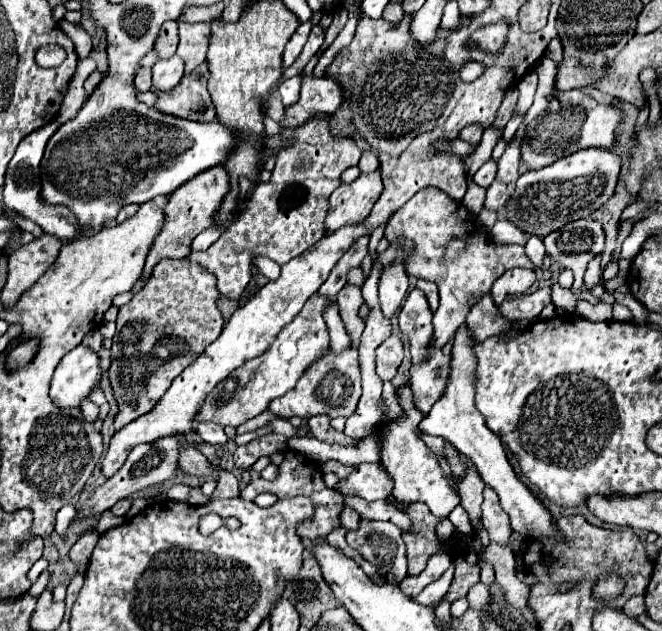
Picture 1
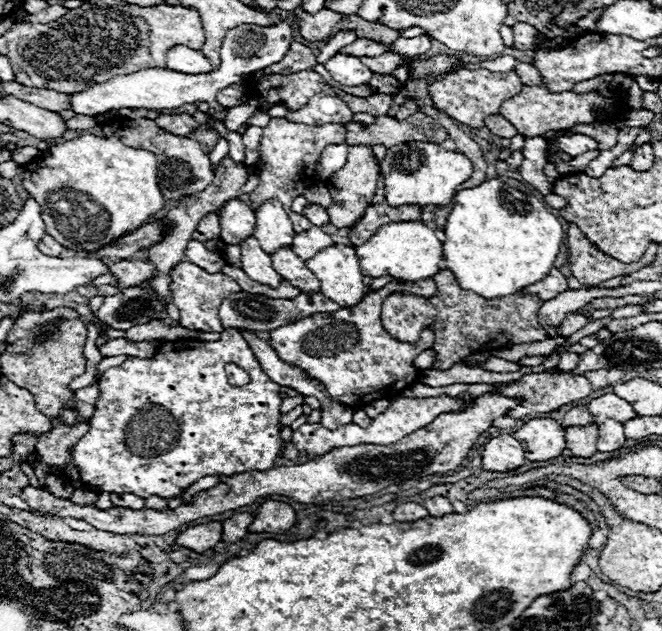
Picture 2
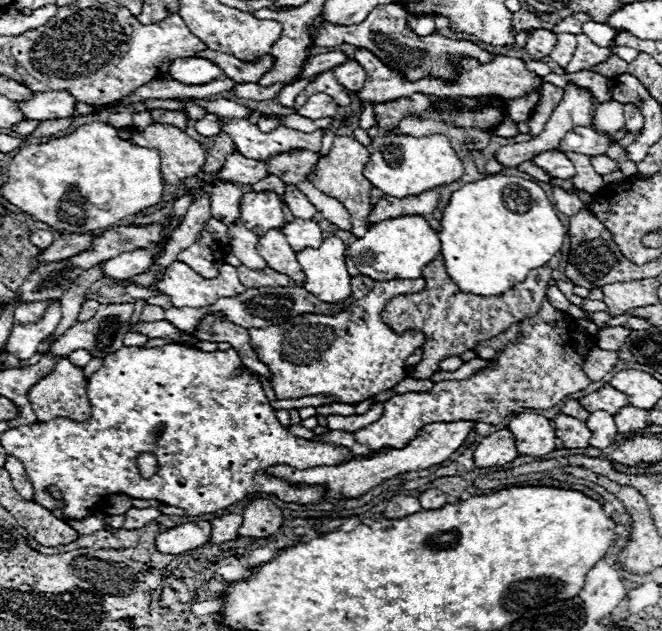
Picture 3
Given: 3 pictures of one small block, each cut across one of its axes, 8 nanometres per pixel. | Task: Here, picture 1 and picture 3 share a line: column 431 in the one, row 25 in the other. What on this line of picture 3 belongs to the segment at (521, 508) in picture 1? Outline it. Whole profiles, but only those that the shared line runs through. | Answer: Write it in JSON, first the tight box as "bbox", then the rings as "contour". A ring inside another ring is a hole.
{"bbox":[408,14,436,36],"contour":[[[408,14],[408,24],[410,24],[420,36],[428,36],[428,34],[432,34],[432,32],[436,30],[432,16],[412,16],[412,14]]]}

